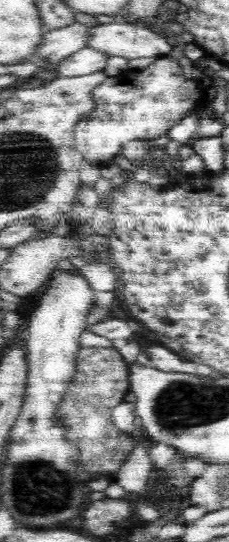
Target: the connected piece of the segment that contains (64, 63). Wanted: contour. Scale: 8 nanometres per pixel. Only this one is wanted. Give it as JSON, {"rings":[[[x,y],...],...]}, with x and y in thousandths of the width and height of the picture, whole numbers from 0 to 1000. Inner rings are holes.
{"rings":[[[367,87],[271,111],[245,129],[275,146],[341,146],[349,140],[445,133],[476,105],[441,94]]]}

